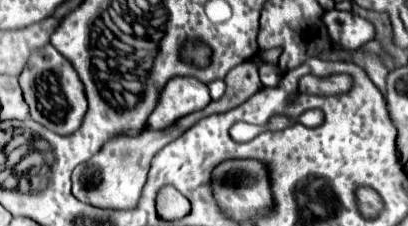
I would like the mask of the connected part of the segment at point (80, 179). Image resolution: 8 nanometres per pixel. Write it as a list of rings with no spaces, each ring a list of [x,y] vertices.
[[[171,125],[161,131],[149,131],[145,129],[139,137],[113,137],[113,141],[107,141],[103,149],[79,163],[73,171],[73,193],[79,201],[101,207],[101,209],[133,209],[141,197],[141,189],[147,181],[149,163],[155,157],[157,151],[161,151],[167,143],[177,139],[181,135],[181,125]]]

